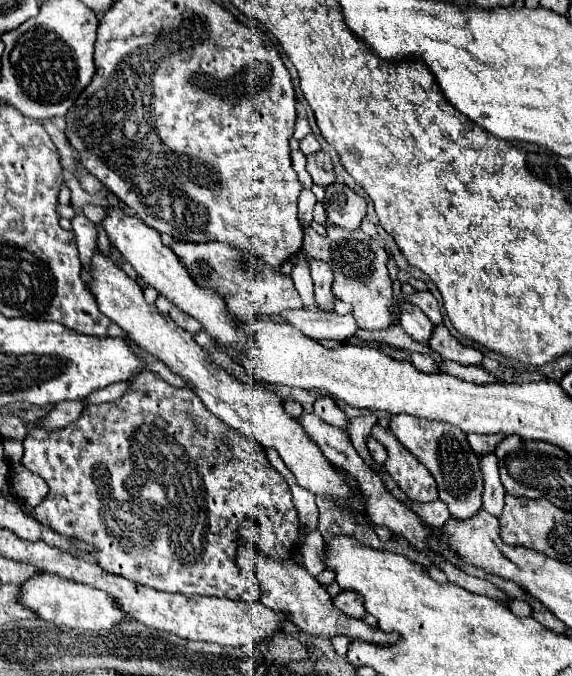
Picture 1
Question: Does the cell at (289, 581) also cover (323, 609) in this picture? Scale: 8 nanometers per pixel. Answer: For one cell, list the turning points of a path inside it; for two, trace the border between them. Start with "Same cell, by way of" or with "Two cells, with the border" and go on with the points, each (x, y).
Same cell, by way of (297, 589)

